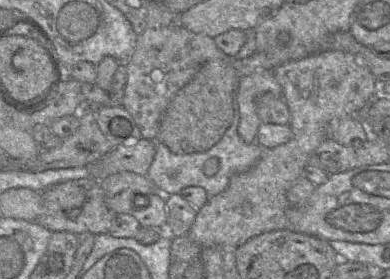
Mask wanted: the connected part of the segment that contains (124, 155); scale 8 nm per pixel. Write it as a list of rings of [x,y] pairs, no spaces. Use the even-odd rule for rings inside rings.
[[[141,138],[137,143],[119,145],[91,165],[91,177],[102,179],[120,172],[132,172],[147,177],[155,155],[155,146],[151,140]]]

